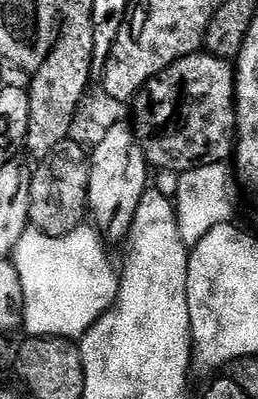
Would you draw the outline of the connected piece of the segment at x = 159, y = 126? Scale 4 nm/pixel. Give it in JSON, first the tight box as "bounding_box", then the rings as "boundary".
{"bounding_box":[133,56,237,174],"boundary":[[[182,56],[152,78],[155,92],[146,84],[135,95],[133,131],[143,152],[155,146],[152,169],[168,168],[182,174],[201,164],[222,164],[232,159],[237,139],[235,73],[232,61],[221,56]]]}

